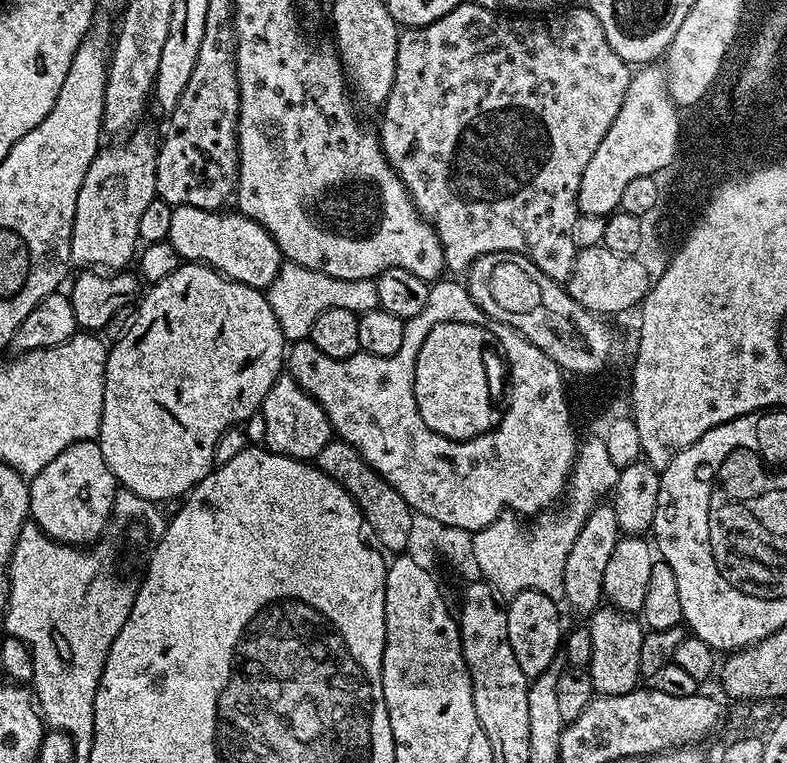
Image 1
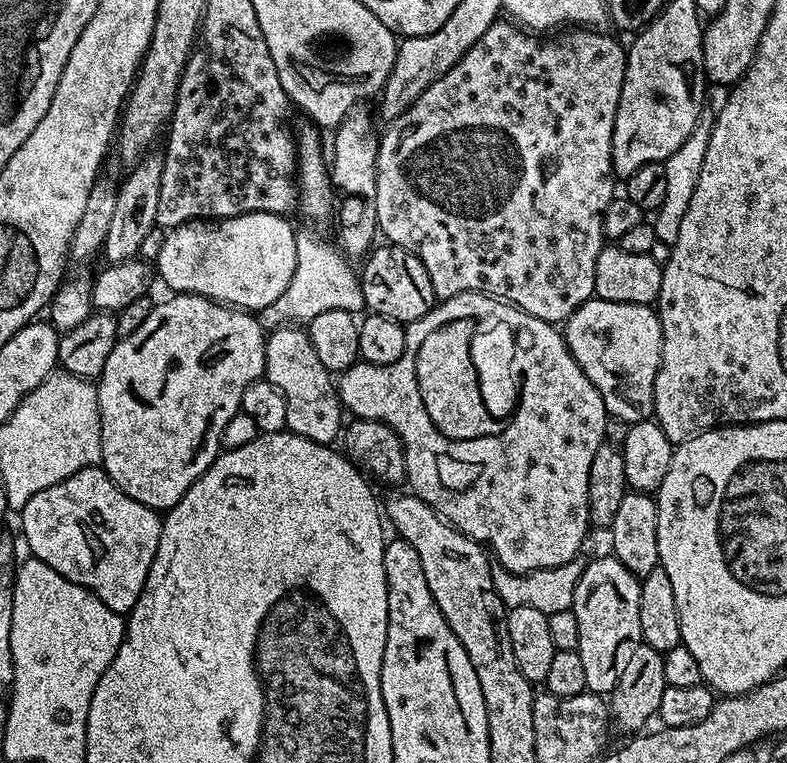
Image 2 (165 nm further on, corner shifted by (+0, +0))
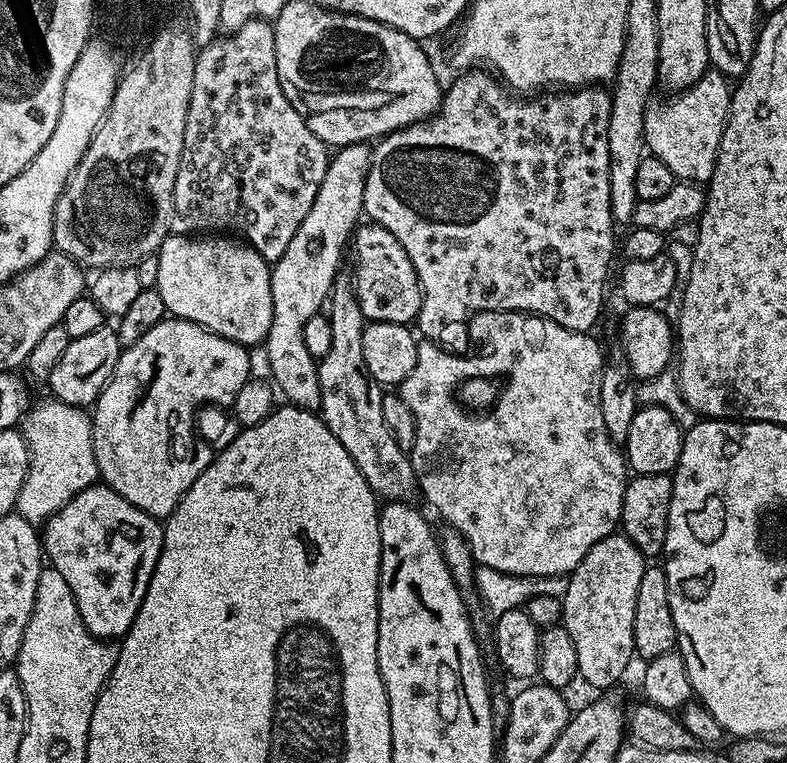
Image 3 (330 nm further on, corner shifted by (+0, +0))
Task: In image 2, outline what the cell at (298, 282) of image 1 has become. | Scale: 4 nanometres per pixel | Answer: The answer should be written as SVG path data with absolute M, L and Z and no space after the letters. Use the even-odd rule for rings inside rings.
M300 228L295 236L295 270L290 280L290 286L276 303L263 309L259 315L261 327L266 330L279 328L285 324L307 324L327 310L346 310L353 314L361 313L365 309L364 295L360 284L359 275L352 270L353 265L343 256L343 253L333 244L322 240L316 233Z

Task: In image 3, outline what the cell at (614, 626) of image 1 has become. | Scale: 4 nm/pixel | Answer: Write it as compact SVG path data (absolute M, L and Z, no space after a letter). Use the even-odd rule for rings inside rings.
M613 534L602 538L582 558L580 565L567 577L562 597L562 626L570 634L574 642L574 650L578 653L578 676L592 688L608 690L624 676L628 663L634 660L634 602L638 602L638 582L642 582L642 574L646 567L646 557L623 534Z

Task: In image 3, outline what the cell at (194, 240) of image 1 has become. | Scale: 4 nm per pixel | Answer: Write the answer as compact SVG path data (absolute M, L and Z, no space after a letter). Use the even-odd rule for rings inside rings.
M169 234L160 244L155 289L162 294L165 309L175 319L189 320L222 338L230 338L245 346L263 345L268 338L274 310L274 302L270 298L271 277L269 261L239 239L224 234Z

